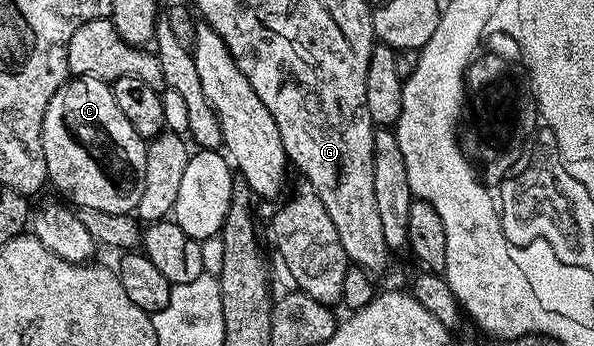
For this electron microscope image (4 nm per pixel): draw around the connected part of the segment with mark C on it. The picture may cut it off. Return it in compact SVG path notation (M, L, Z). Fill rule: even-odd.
M71 77L59 86L45 109L43 152L50 186L55 186L64 196L59 195L76 208L122 215L130 215L138 208L141 193L145 189L147 143L138 135L129 118L117 107L110 82Z

